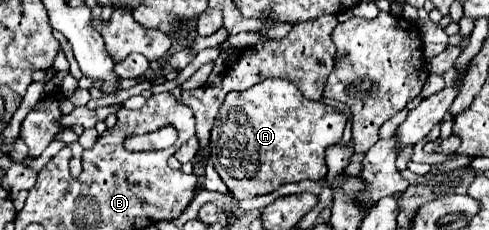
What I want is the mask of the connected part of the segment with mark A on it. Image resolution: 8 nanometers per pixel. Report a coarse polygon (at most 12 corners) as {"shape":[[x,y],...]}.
{"shape":[[289,80],[229,92],[209,162],[241,198],[327,176],[347,116]]}

